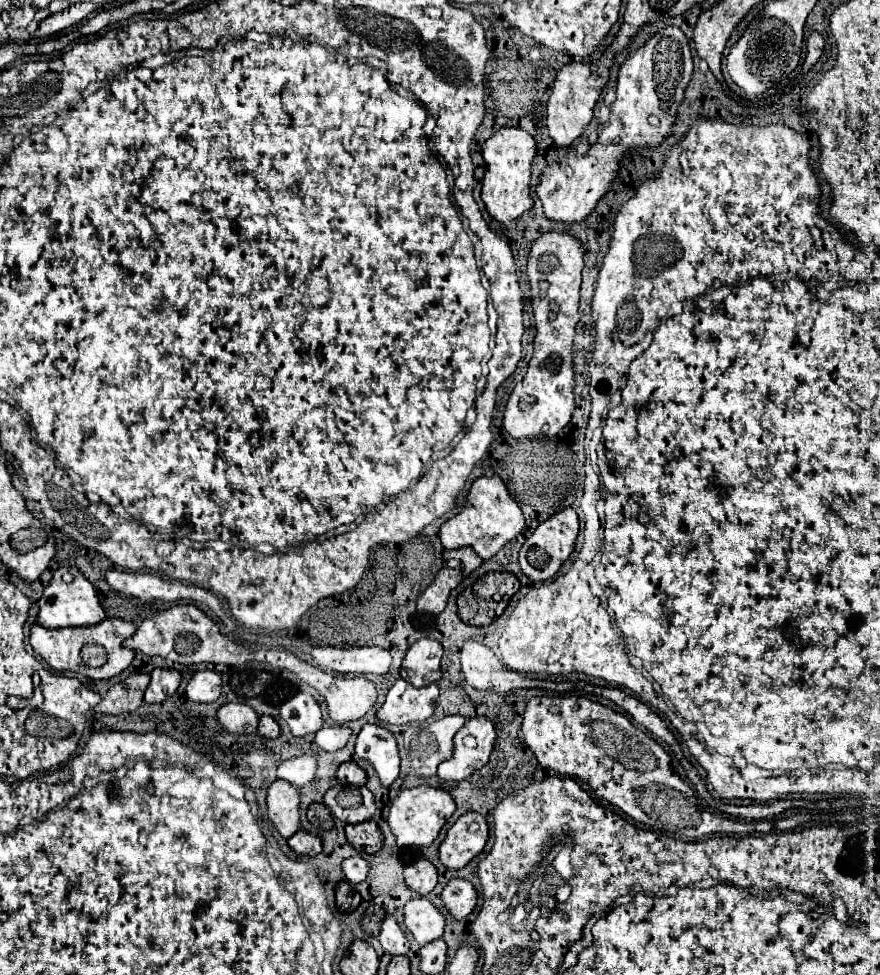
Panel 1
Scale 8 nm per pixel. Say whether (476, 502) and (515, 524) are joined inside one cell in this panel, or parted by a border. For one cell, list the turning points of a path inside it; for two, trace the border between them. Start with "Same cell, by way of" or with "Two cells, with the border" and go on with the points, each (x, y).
Same cell, by way of (497, 515)

